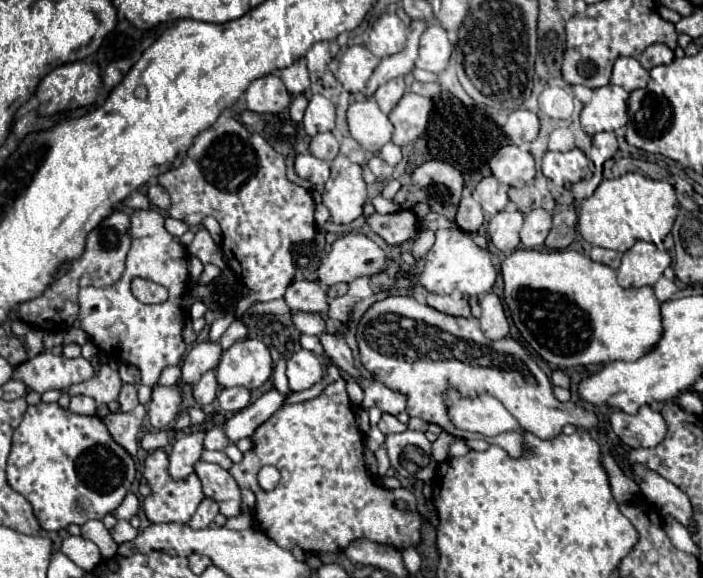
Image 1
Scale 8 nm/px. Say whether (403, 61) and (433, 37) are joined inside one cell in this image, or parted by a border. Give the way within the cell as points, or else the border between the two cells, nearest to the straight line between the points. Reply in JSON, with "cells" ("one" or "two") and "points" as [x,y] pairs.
{"cells":"two","points":[[414,68],[416,58],[418,58],[420,38],[421,35],[424,33],[424,30],[427,29],[428,24]]}

